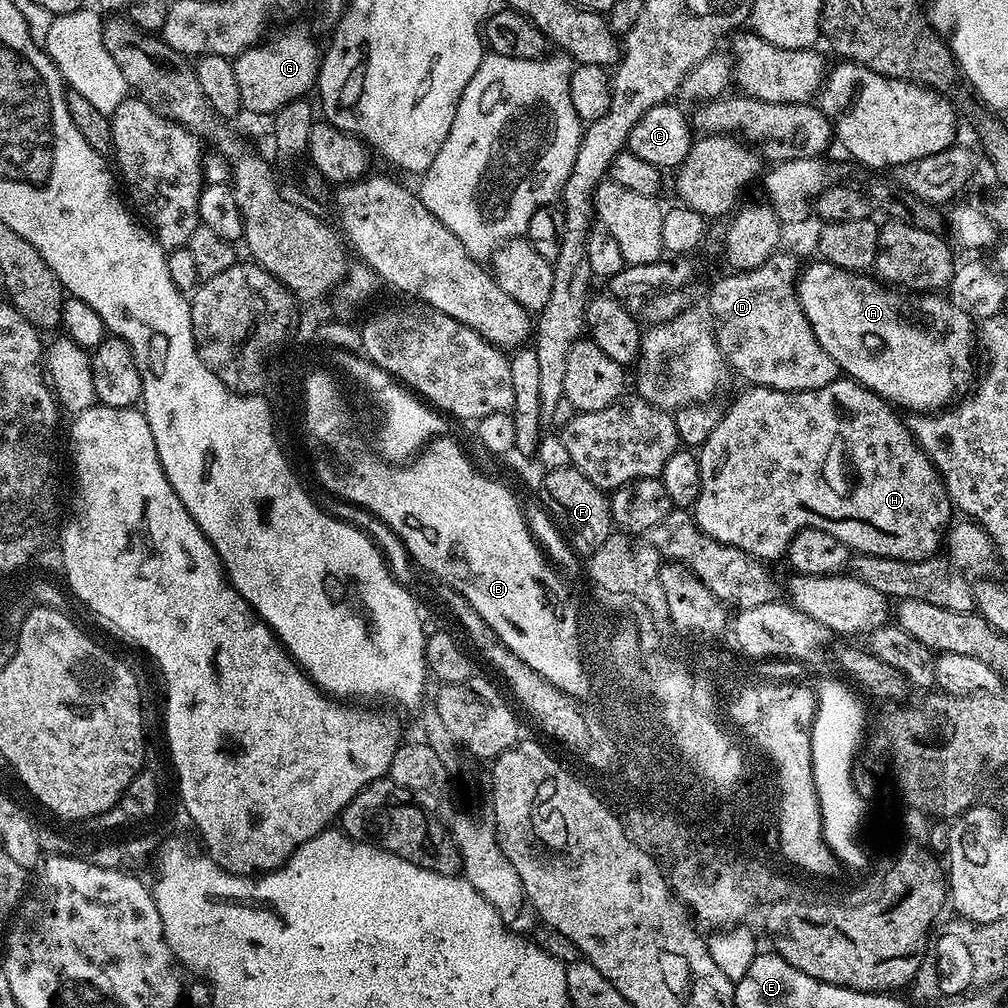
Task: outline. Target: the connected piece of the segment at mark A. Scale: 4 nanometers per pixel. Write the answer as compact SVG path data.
M821 259L815 263L799 273L796 296L822 350L834 358L845 377L869 388L889 404L912 408L908 410L916 414L943 410L973 387L972 355L976 348L978 352L978 332L973 317L957 308L947 295L893 290L871 275L847 272Z

